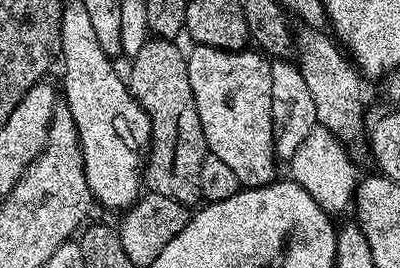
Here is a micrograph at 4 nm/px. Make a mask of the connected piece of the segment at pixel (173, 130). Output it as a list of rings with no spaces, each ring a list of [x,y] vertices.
[[[155,37],[149,38],[143,45],[142,49],[131,60],[130,70],[126,76],[127,86],[130,88],[131,98],[137,99],[140,102],[140,107],[144,110],[144,115],[148,118],[148,123],[152,126],[152,148],[148,151],[148,159],[146,155],[146,162],[142,167],[142,179],[146,184],[148,191],[154,193],[162,193],[162,197],[174,197],[174,201],[183,203],[185,205],[193,205],[192,203],[199,204],[200,197],[200,182],[202,181],[202,161],[207,157],[210,152],[208,149],[208,142],[202,133],[202,121],[198,121],[198,105],[194,105],[194,89],[190,89],[190,73],[188,72],[188,56],[182,50],[180,52],[179,42],[170,39],[157,39]]]

